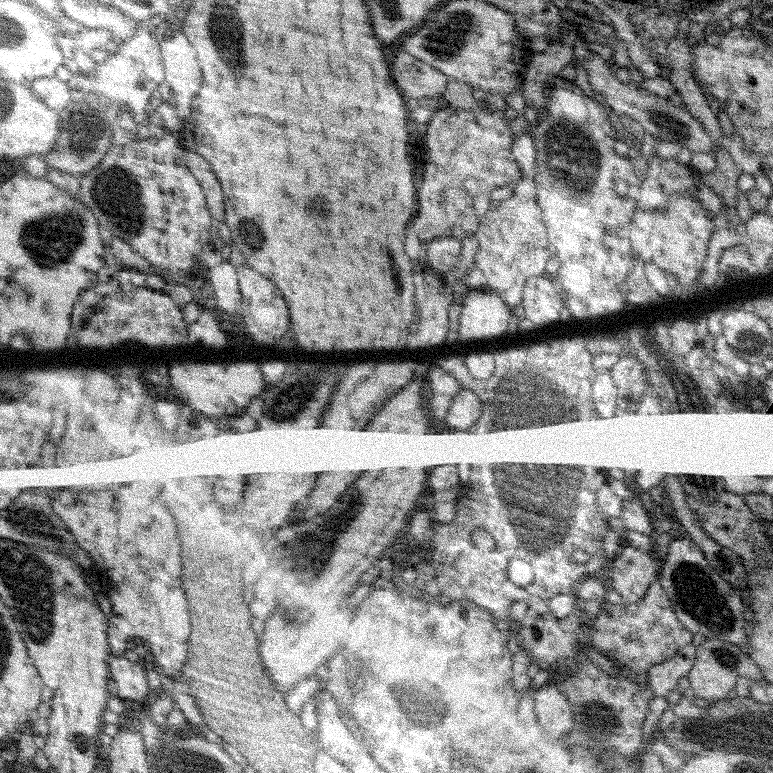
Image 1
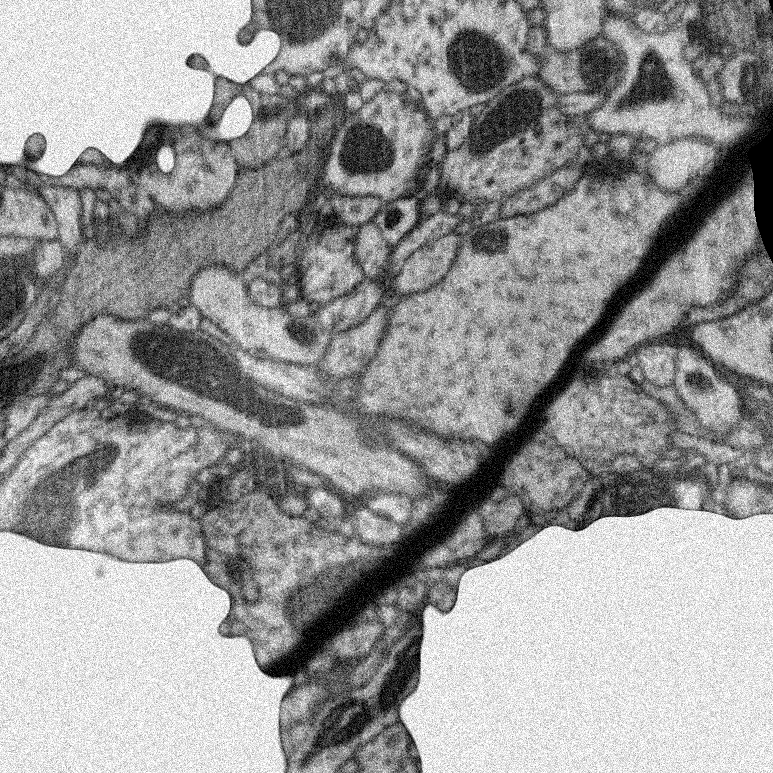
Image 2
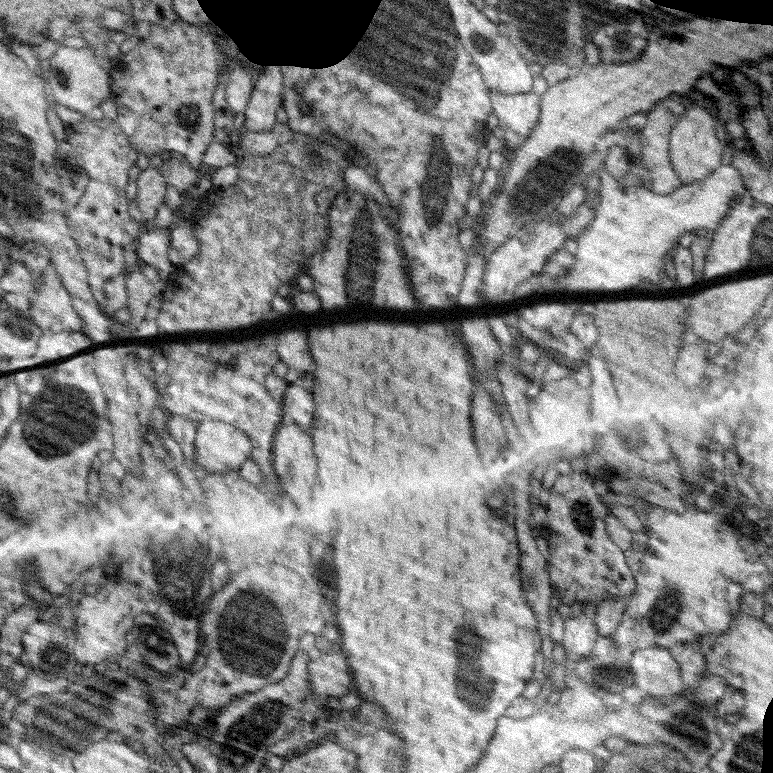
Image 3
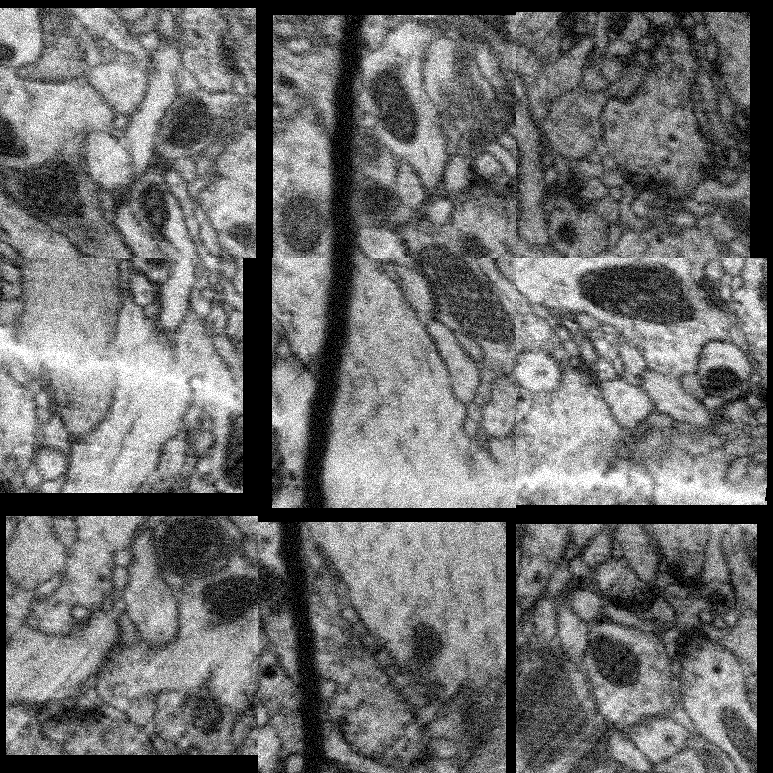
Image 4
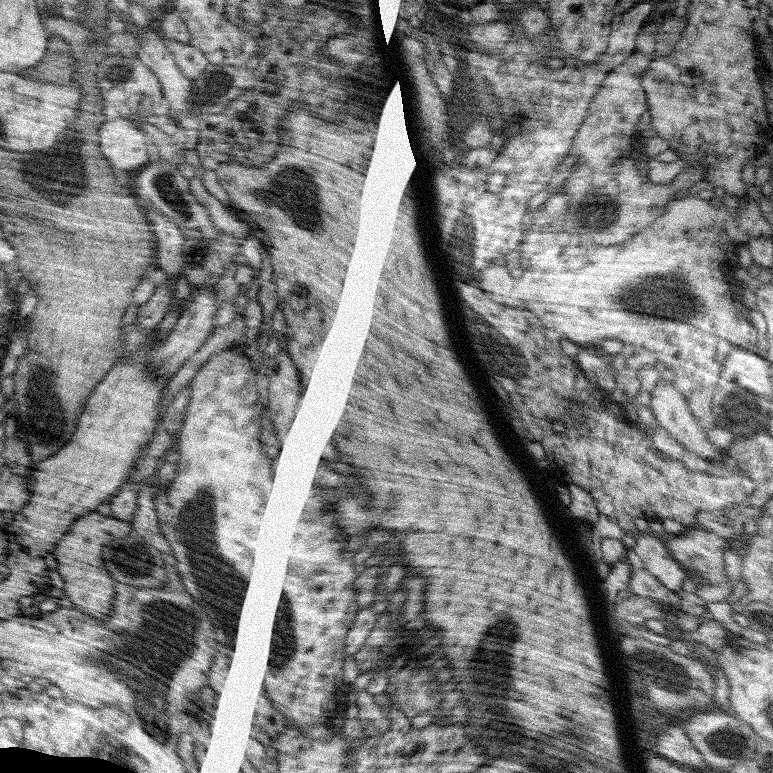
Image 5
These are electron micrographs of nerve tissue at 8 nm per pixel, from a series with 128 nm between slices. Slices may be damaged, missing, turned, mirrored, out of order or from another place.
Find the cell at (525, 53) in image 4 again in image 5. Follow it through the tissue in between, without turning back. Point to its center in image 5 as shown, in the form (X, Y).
(611, 462)

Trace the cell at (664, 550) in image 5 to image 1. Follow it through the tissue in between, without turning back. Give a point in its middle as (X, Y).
(633, 572)

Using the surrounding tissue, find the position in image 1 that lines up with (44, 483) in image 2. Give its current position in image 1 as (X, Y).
(411, 753)

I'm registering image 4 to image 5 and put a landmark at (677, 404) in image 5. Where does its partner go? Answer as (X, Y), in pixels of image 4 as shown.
(657, 374)

